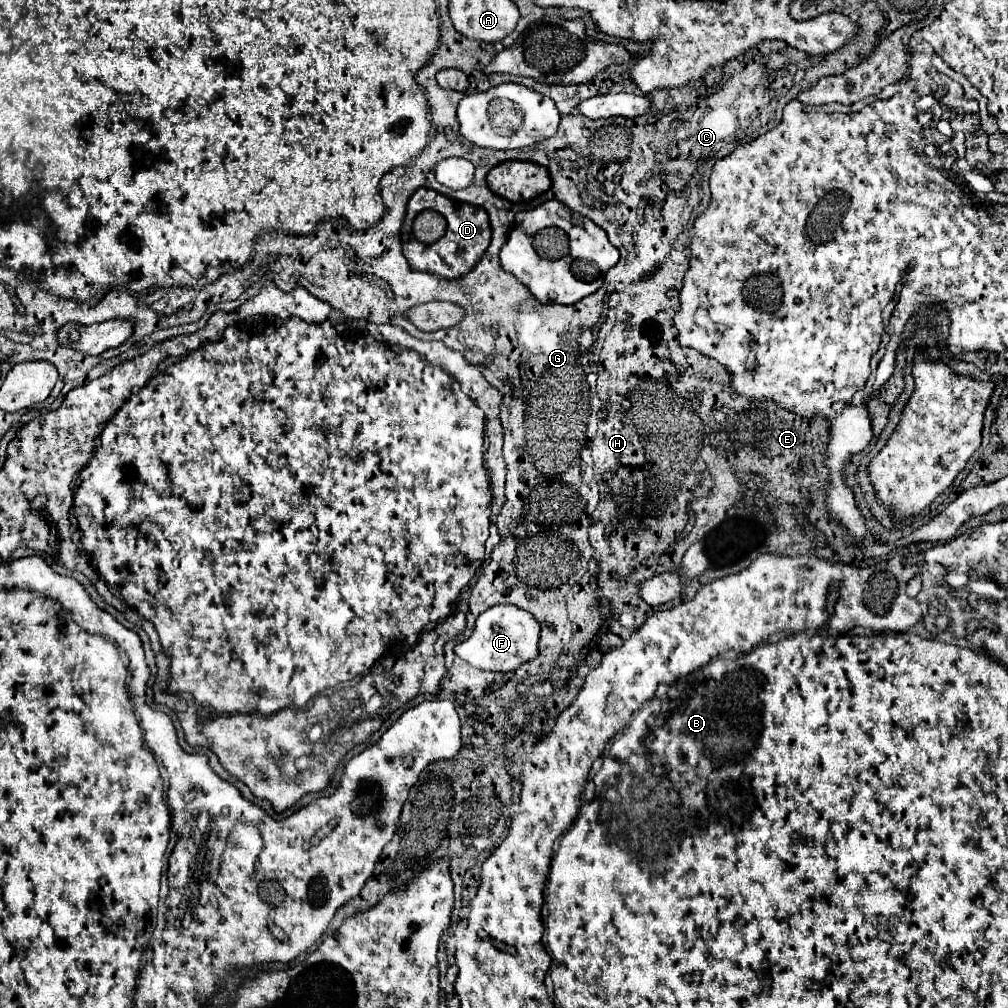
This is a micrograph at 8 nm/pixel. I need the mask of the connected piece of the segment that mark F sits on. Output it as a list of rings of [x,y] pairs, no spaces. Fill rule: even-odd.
[[[493,605],[491,609],[483,611],[483,617],[477,617],[473,635],[469,639],[465,639],[463,643],[457,643],[453,651],[463,661],[467,661],[469,665],[473,665],[477,669],[483,669],[483,671],[513,671],[521,663],[525,663],[529,659],[535,659],[539,655],[537,643],[539,643],[539,623],[535,621],[535,617],[529,611],[519,609],[515,605]]]

